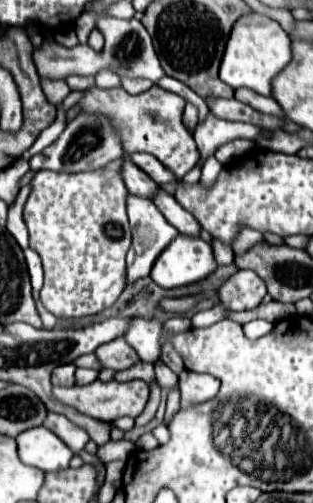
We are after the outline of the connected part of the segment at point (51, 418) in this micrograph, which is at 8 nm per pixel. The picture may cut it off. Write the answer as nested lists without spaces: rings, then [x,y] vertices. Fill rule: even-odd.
[[[48,412],[46,420],[44,420],[44,426],[48,430],[52,430],[72,452],[80,452],[84,448],[84,444],[90,440],[88,438],[88,432],[76,424],[72,424],[66,416],[62,414],[54,414],[54,412]]]

